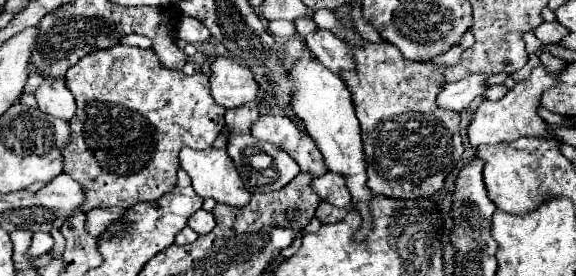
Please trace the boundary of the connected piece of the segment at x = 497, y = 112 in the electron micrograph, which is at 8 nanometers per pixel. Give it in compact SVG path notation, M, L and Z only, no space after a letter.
M538 65L532 69L532 75L524 81L518 81L500 101L482 101L482 105L476 109L474 119L468 127L468 139L472 147L478 147L482 143L496 145L500 141L512 141L518 137L538 137L538 139L554 139L554 133L548 129L548 123L538 115L540 109L540 97L544 91L556 85L560 73L548 71L544 65Z

